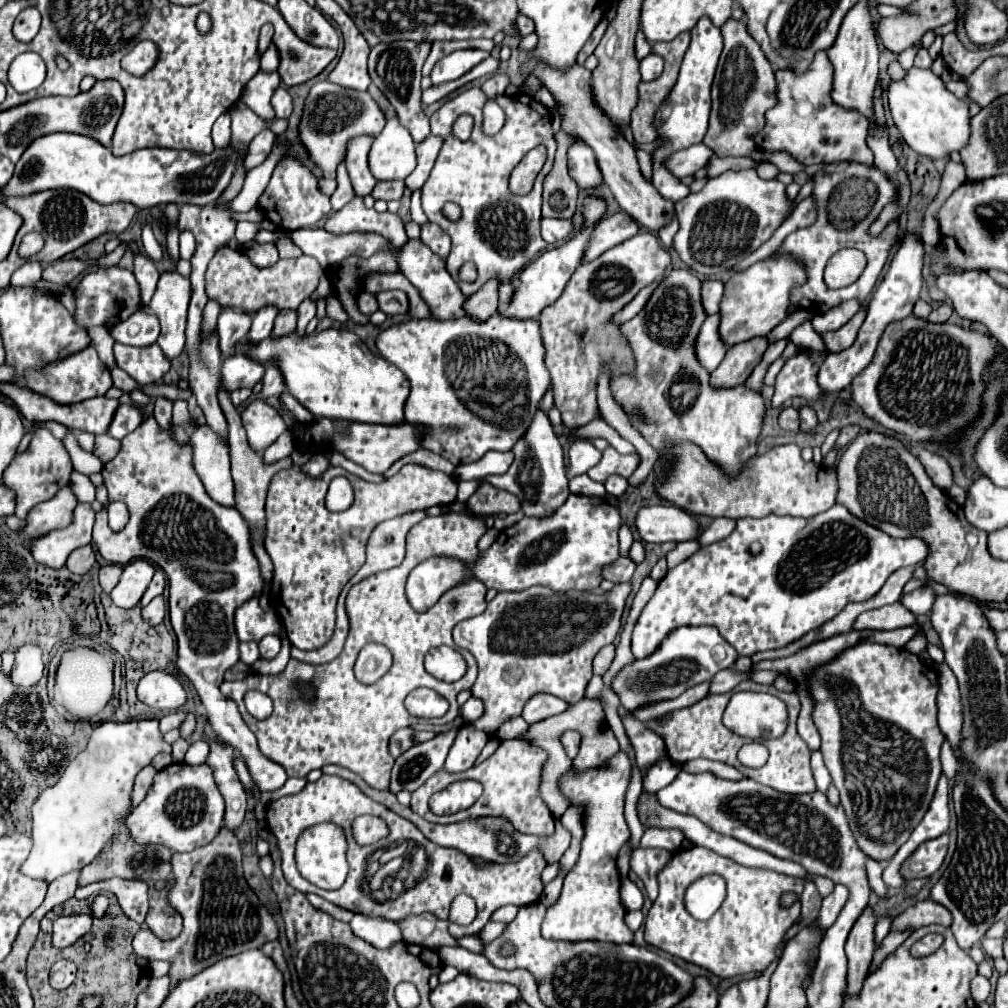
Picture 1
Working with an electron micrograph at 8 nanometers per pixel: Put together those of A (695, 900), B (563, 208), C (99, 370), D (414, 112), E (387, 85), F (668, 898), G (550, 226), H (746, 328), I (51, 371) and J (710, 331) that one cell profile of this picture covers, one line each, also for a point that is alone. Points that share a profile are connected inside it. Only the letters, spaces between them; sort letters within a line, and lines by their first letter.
A
B
C I
D E
F
G
H
J

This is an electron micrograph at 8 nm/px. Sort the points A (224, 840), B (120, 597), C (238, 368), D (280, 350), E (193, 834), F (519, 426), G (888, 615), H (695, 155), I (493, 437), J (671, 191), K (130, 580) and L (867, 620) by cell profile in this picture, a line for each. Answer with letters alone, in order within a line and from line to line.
A
B K
C
D
E
F I
G L
H
J

